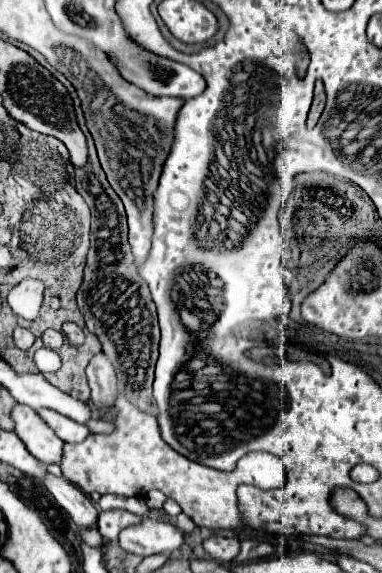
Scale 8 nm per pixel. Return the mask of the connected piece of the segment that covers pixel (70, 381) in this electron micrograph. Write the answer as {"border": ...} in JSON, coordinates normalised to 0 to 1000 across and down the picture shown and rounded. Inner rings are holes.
{"border":[[[236,583],[236,590],[225,590],[225,597],[204,607],[168,597],[168,604],[152,611],[162,625],[162,642],[141,653],[115,653],[115,660],[162,684],[225,702],[236,695],[236,674],[220,646],[251,614],[262,614],[262,597],[246,583]]]}

